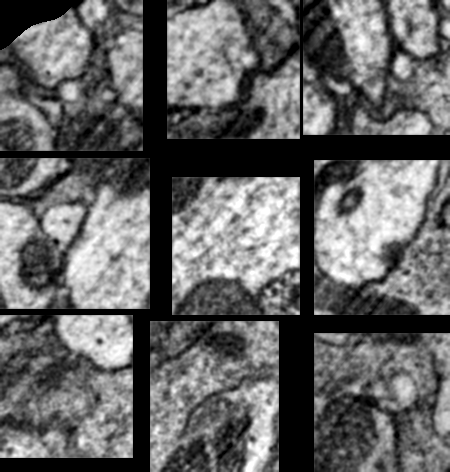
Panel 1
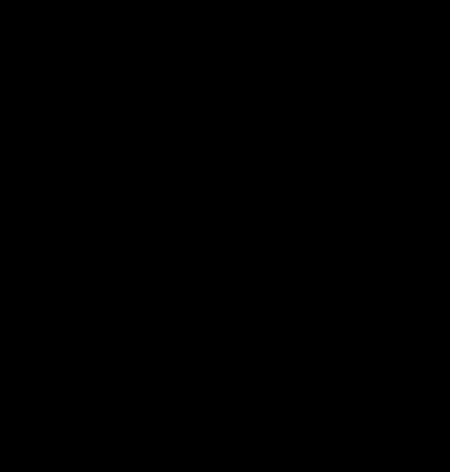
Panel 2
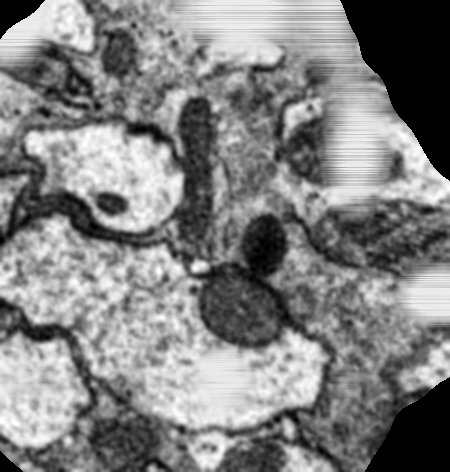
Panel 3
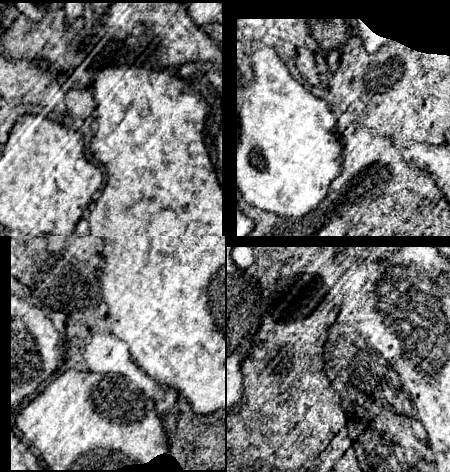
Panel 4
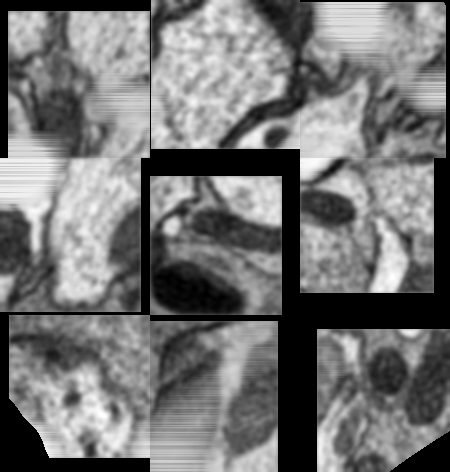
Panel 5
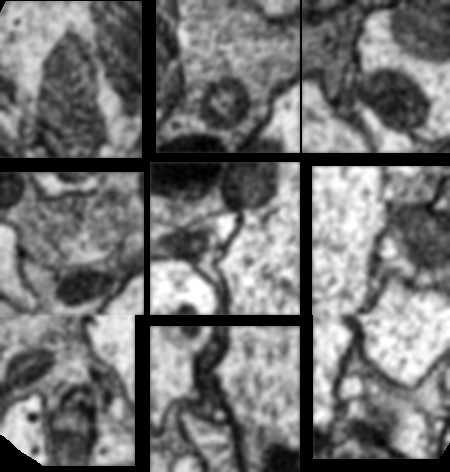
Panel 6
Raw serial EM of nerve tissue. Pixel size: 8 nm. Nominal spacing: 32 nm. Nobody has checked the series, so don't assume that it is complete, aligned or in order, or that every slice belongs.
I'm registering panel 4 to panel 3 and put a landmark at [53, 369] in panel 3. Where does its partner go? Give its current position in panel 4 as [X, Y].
[70, 183]

